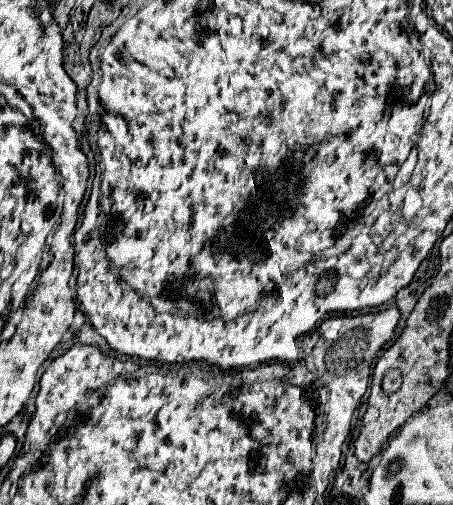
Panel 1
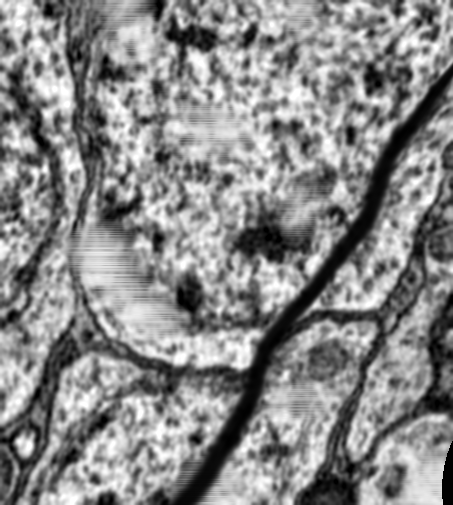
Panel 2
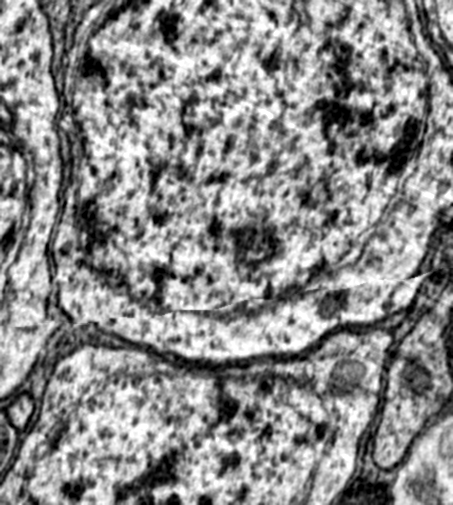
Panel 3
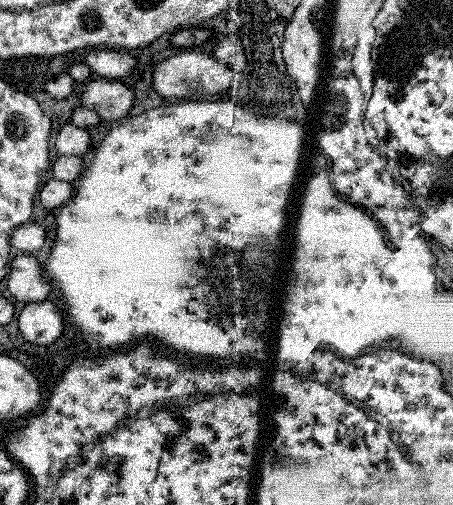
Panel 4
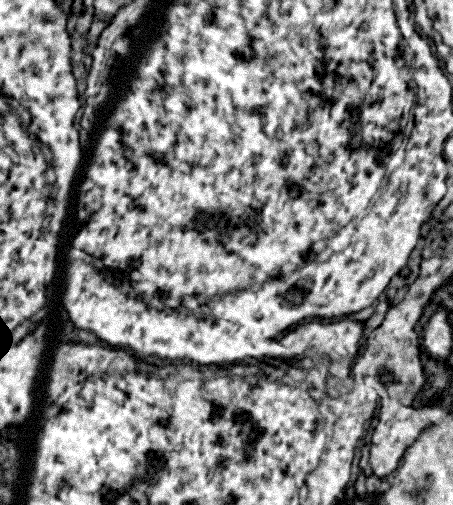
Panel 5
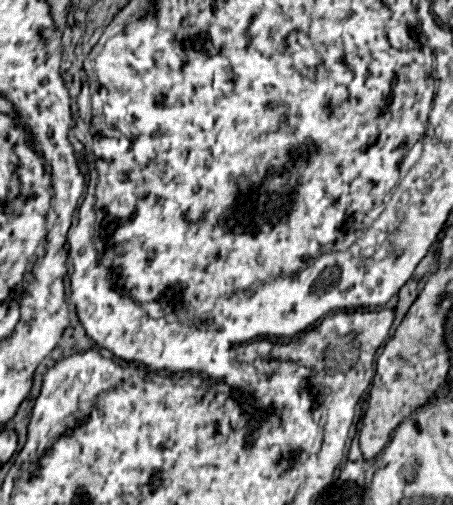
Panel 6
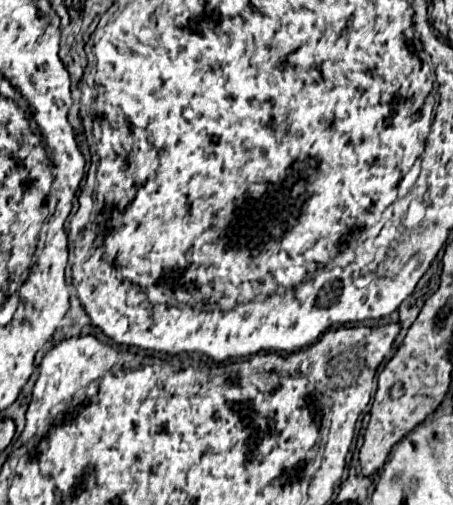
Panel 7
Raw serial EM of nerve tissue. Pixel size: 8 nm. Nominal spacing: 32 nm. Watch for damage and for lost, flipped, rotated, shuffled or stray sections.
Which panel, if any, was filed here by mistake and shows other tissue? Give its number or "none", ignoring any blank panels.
4

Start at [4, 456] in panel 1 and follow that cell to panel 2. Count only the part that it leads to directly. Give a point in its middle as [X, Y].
[25, 443]

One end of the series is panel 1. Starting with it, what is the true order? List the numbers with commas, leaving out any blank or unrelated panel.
1, 7, 6, 2, 5, 3

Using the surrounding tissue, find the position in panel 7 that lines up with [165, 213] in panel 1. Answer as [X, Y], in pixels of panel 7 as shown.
[162, 202]

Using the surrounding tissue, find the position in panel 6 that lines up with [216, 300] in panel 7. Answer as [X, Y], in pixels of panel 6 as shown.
[217, 316]

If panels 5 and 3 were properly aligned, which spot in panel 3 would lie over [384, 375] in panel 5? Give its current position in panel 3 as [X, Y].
[417, 381]

